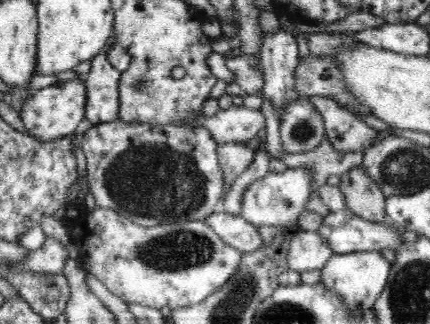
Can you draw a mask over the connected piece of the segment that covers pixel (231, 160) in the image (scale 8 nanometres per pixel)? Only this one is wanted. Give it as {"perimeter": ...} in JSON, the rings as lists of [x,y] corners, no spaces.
{"perimeter":[[[224,142],[217,147],[218,163],[222,168],[222,178],[224,178],[224,195],[214,211],[222,213],[224,211],[224,200],[232,182],[254,161],[256,150],[252,150],[246,143]]]}

